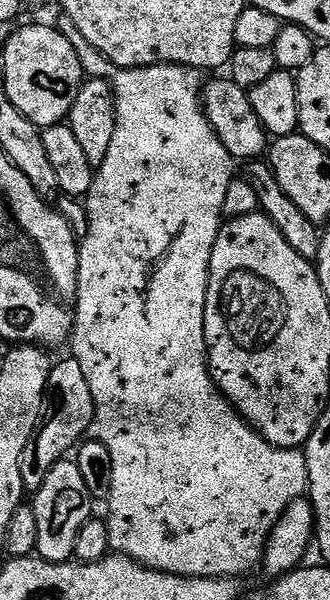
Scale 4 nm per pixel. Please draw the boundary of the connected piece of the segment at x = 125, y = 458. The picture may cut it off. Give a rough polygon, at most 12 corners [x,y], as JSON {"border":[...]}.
{"border":[[116,68],[72,359],[109,547],[208,580],[308,493],[209,372],[235,178],[198,69]]}

